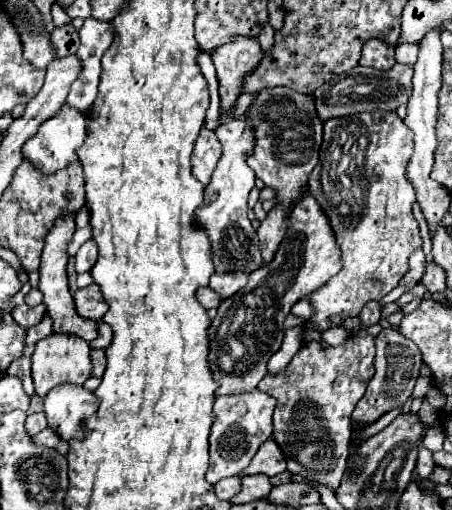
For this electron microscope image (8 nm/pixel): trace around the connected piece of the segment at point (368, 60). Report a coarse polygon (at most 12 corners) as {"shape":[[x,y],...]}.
{"shape":[[367,40],[361,66],[391,70],[395,48],[381,40]]}

